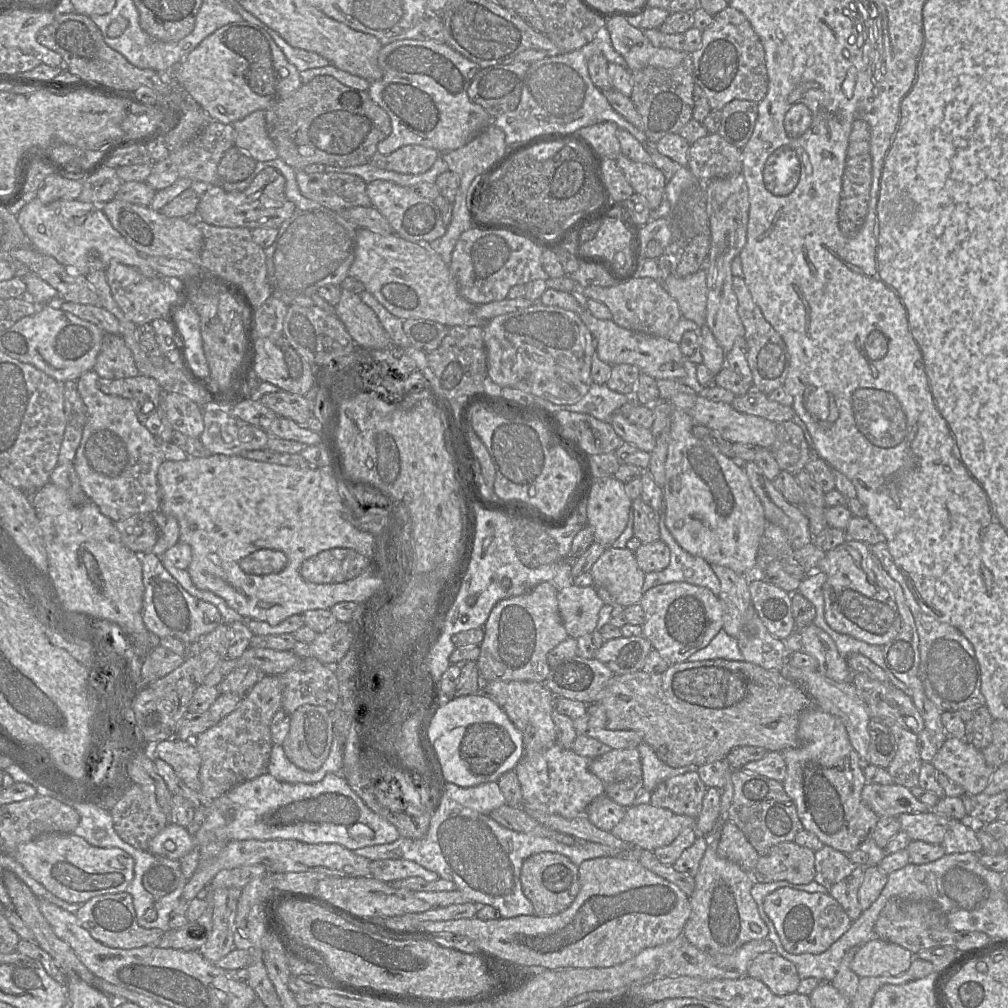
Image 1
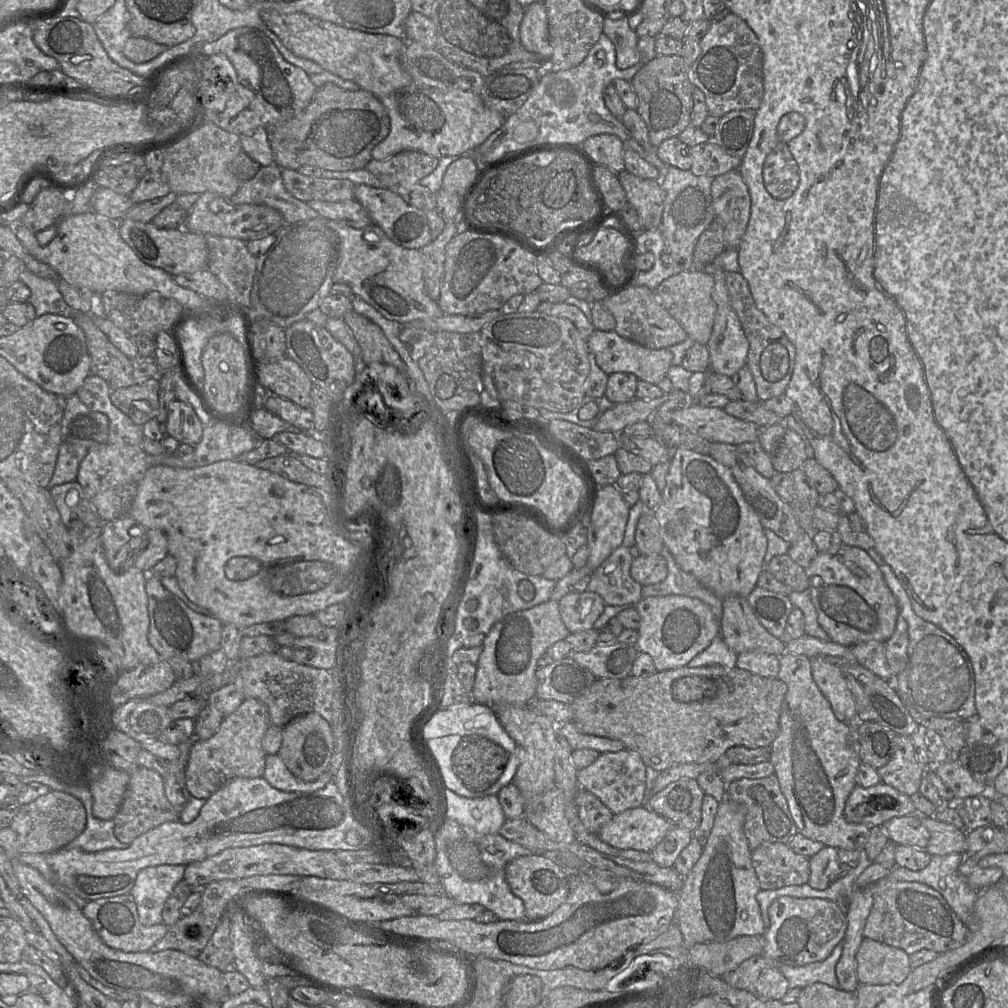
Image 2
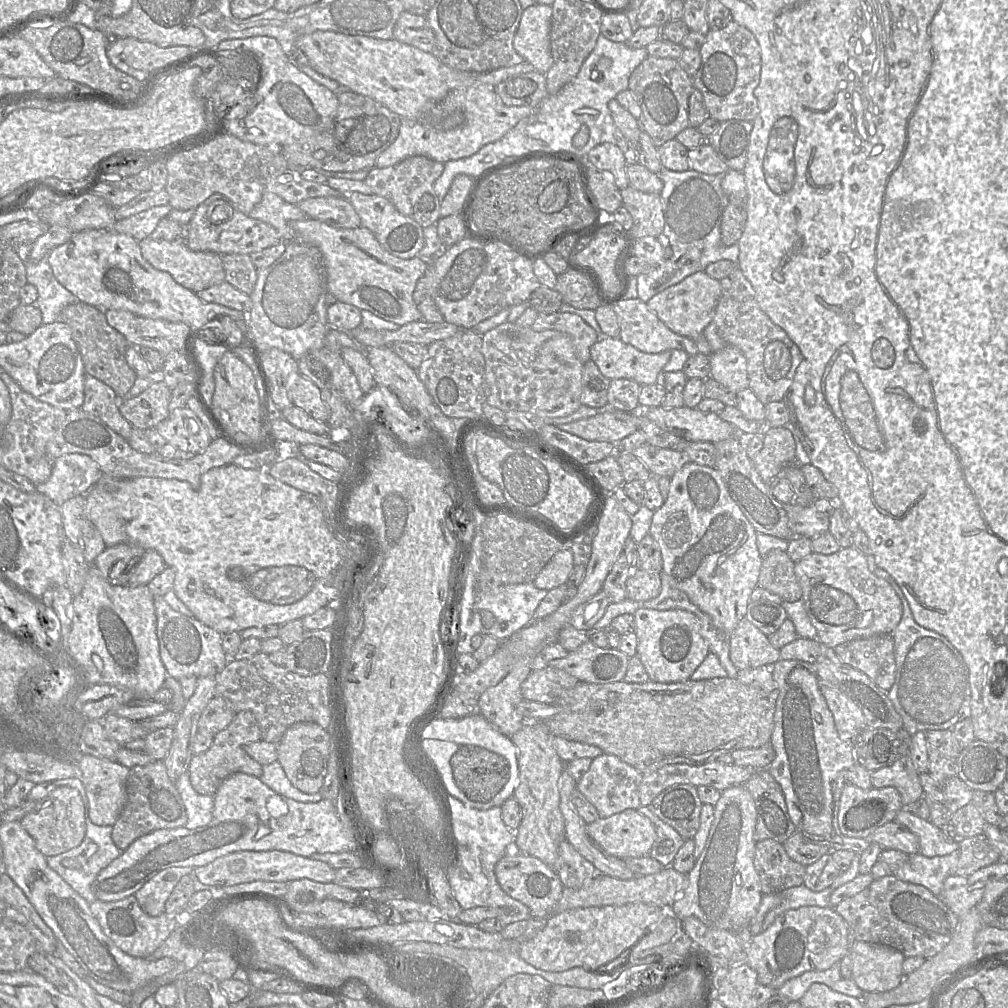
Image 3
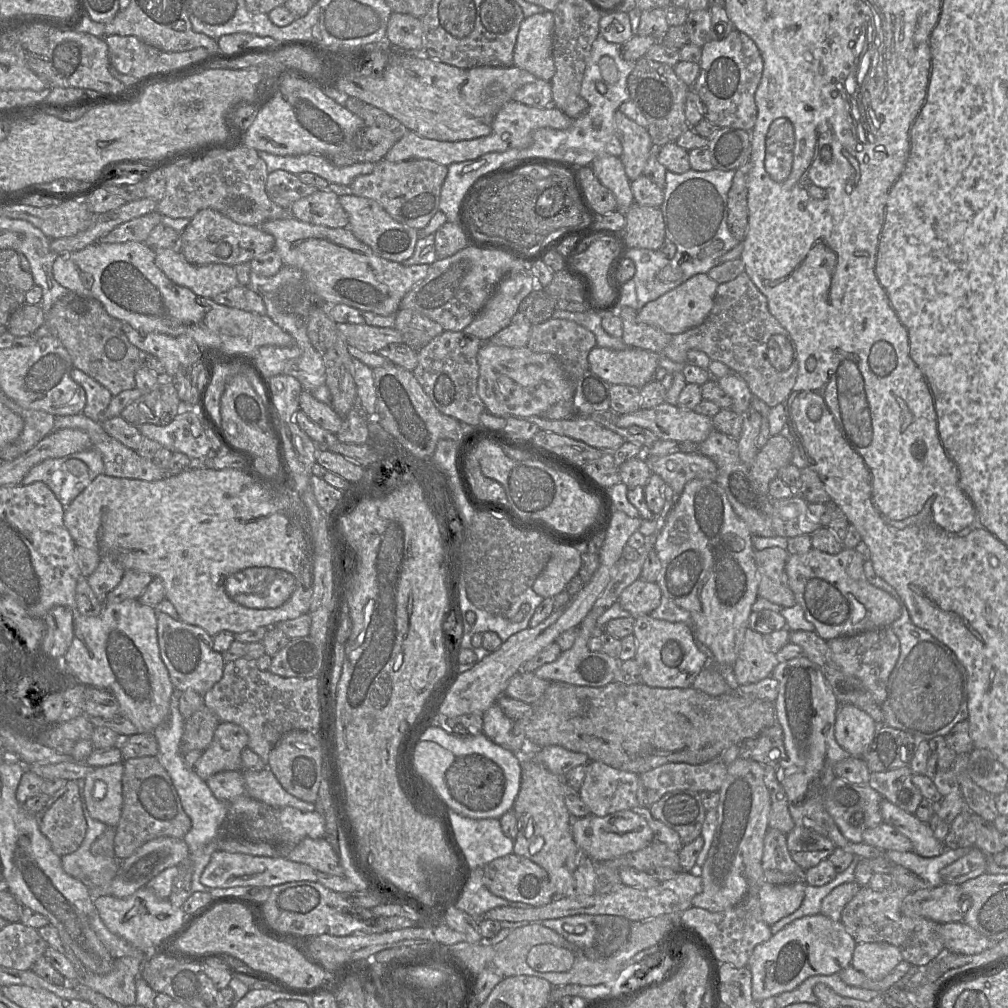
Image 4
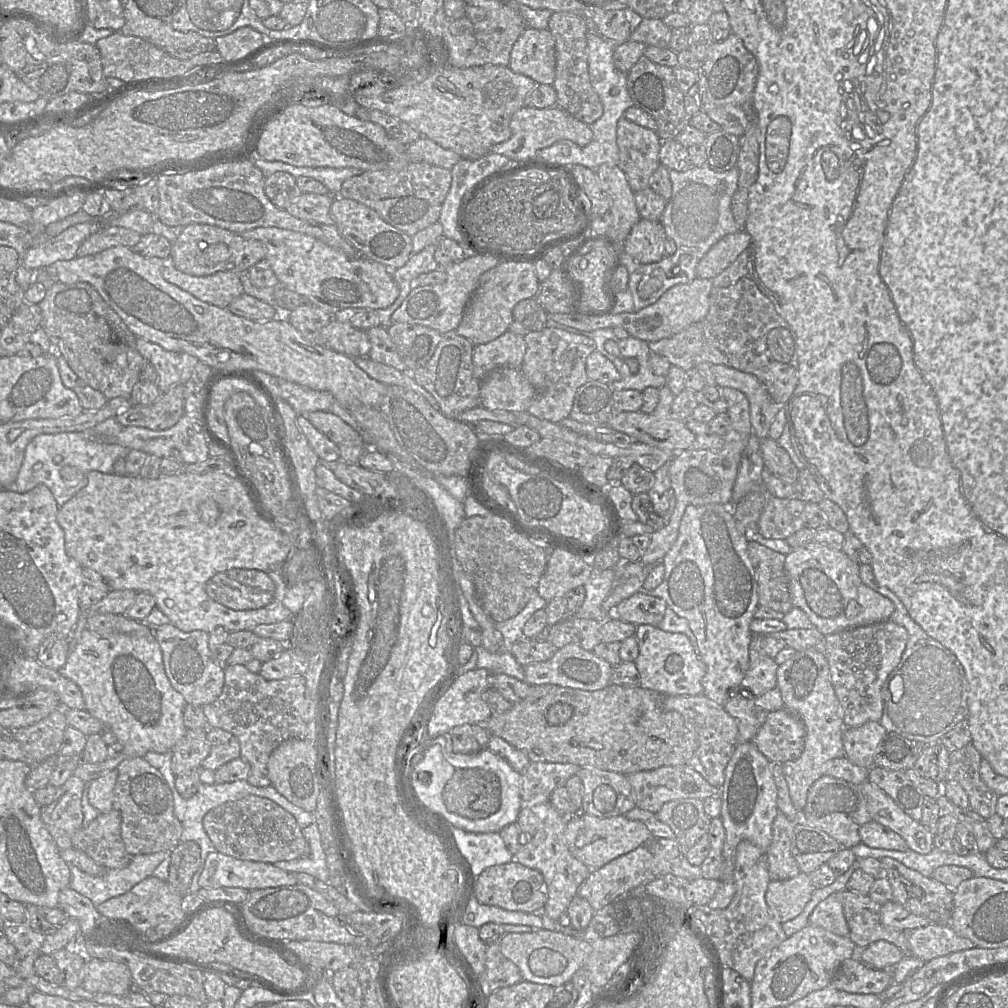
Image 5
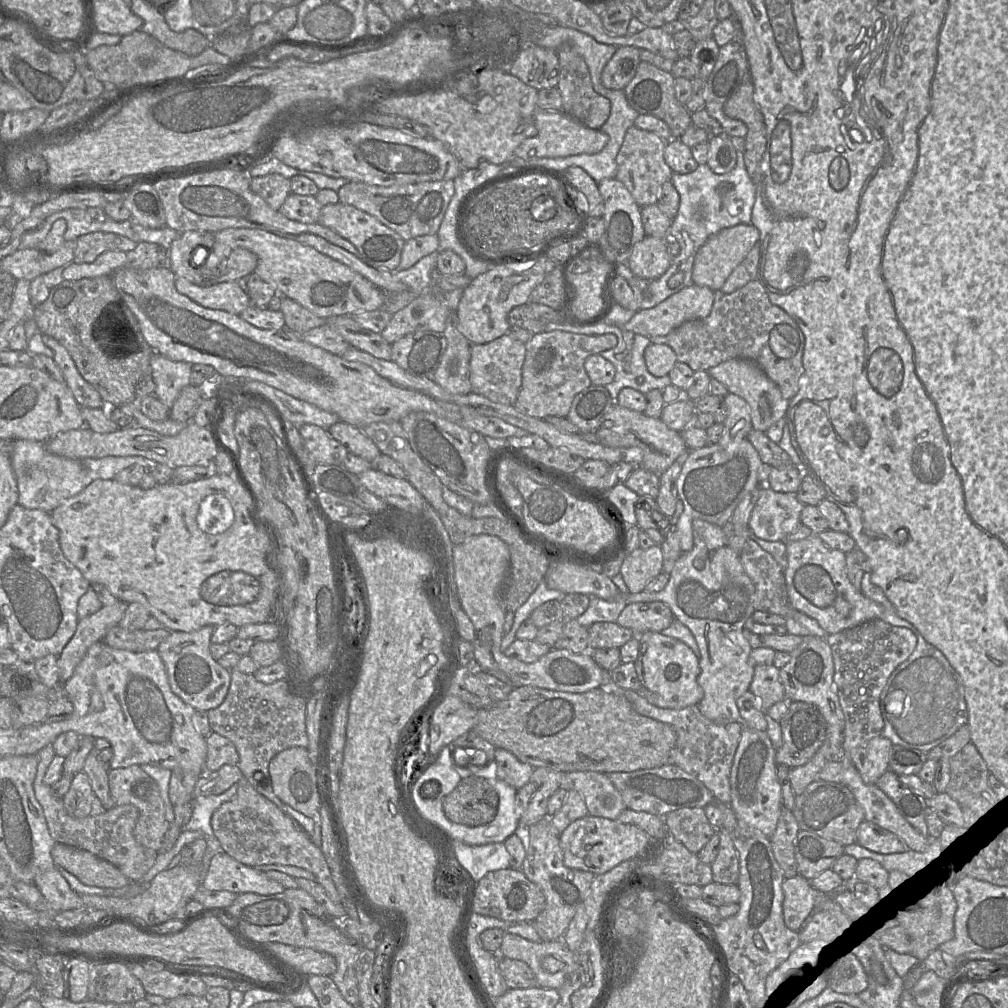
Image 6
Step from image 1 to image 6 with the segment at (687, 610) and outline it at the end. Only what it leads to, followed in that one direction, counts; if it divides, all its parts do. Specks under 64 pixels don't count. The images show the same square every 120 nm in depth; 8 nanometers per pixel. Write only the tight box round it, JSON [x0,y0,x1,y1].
[634,632,704,709]

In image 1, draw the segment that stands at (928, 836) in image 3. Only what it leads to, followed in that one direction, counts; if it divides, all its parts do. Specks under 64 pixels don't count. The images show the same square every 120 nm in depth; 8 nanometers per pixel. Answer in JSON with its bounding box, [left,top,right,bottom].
[940,820,982,854]

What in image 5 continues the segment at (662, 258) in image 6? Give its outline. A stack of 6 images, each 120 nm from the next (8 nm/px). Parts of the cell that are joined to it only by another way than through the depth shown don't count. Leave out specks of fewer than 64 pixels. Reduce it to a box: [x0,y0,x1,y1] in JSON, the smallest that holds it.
[624,218,667,264]

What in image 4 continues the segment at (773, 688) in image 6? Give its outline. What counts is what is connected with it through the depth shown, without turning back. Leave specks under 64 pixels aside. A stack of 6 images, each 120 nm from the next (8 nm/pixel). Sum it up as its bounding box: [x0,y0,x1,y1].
[732,627,778,686]

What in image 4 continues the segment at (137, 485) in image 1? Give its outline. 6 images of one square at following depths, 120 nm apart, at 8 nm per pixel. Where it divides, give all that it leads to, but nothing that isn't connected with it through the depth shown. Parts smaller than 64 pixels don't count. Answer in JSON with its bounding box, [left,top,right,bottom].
[72,368,111,422]

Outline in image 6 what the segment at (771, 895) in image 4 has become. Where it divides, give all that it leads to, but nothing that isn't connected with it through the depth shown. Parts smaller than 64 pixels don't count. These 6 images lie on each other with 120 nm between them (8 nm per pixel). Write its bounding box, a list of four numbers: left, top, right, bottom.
[782,875,832,932]

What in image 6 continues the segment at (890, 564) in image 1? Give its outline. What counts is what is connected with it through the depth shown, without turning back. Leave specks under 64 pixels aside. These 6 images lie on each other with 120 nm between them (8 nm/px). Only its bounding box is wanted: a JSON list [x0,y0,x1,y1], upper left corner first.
[861,572,968,753]

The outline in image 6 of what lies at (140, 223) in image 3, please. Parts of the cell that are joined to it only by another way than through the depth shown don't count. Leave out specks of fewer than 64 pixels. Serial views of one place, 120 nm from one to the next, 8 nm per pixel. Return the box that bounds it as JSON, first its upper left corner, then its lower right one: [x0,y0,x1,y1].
[73,232,137,263]

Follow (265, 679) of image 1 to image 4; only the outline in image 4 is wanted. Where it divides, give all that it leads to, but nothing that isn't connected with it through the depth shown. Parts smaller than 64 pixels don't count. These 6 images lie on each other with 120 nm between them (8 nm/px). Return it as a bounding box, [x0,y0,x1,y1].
[194,722,248,781]

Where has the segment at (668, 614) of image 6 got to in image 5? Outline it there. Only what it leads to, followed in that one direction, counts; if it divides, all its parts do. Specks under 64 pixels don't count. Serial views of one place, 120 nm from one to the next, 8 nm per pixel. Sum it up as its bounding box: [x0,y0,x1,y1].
[611,590,667,626]

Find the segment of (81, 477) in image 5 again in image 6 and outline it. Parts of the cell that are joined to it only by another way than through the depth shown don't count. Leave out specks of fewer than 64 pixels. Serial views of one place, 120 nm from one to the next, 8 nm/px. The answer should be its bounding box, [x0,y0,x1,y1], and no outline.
[9,440,157,513]

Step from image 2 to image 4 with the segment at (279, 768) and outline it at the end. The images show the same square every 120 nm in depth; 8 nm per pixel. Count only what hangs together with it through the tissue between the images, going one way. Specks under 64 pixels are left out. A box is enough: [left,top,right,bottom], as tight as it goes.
[244,767,315,812]

